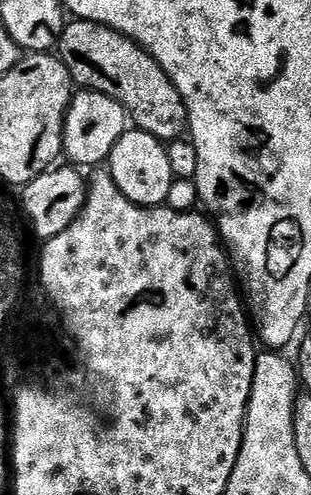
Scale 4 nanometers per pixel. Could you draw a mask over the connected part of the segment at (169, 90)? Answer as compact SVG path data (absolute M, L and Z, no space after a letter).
M71 19L63 26L63 34L59 36L57 56L65 63L72 82L84 90L109 95L127 113L133 122L134 128L153 135L157 140L170 143L180 140L188 132L187 108L169 75L144 51L136 41L130 41L124 33L110 29L108 25L98 25L96 21Z

